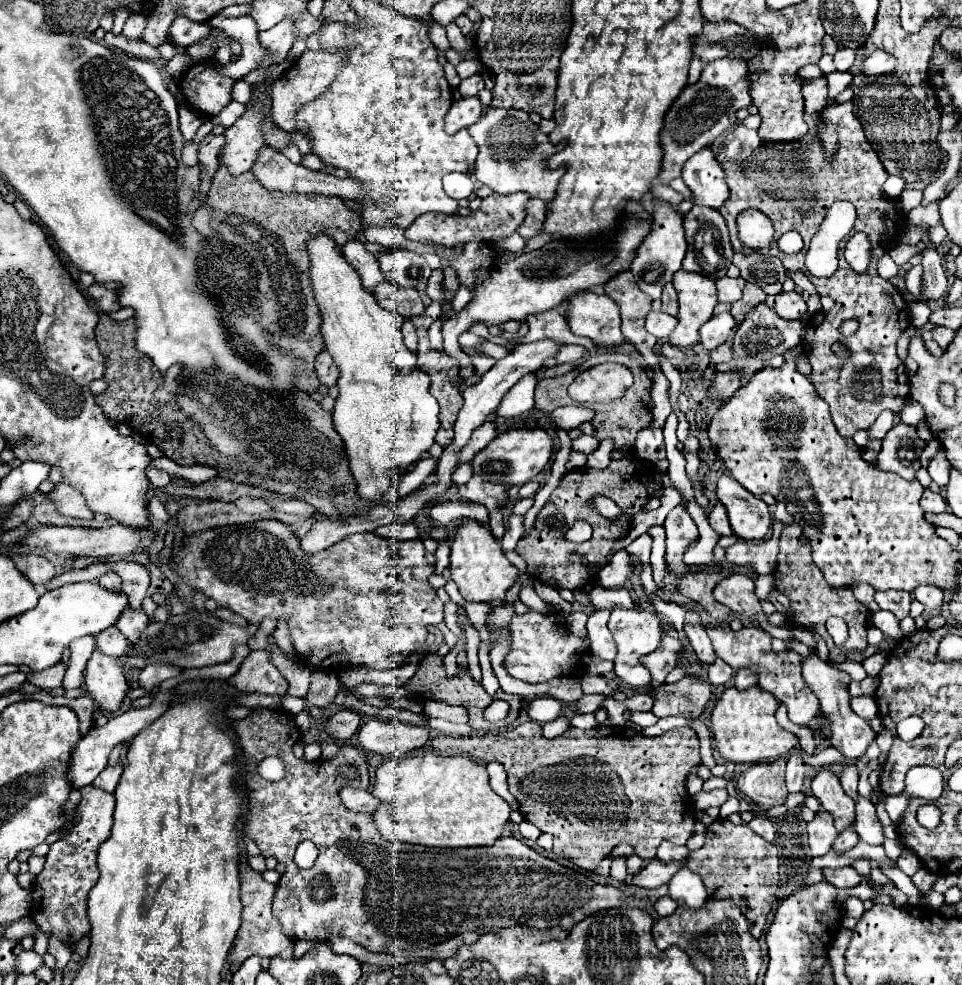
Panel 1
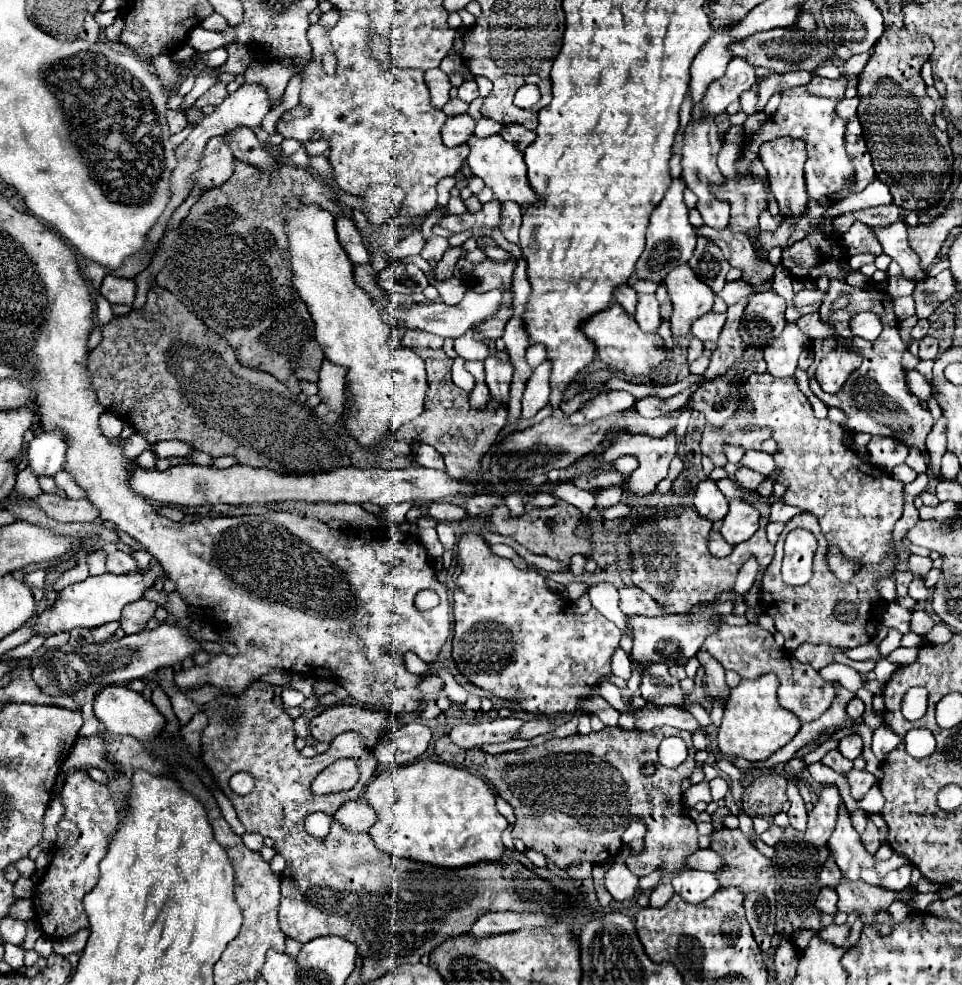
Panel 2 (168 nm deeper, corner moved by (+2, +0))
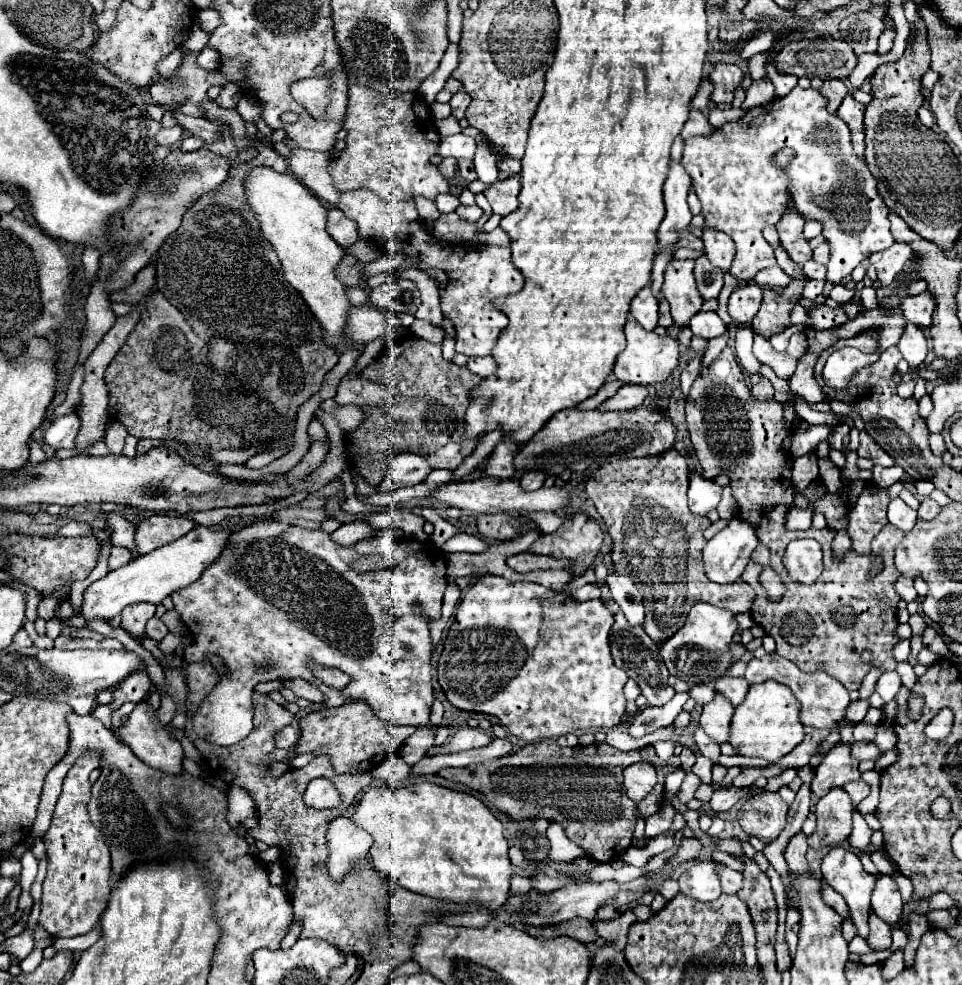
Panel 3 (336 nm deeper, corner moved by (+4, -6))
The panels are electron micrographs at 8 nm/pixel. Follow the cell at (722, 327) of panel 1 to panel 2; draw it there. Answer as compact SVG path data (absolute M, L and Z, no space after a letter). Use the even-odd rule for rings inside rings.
M708 312L706 316L694 320L694 324L692 324L692 334L694 334L698 340L702 340L702 342L706 342L706 340L716 342L718 336L720 336L720 330L722 330L722 326L724 326L724 322L726 322L726 314Z

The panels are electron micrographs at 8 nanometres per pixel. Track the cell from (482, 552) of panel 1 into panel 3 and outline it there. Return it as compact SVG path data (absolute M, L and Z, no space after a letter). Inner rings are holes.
M480 576L476 584L468 586L456 612L456 620L446 636L444 650L438 658L438 684L442 686L448 702L462 710L462 712L478 712L488 714L494 718L500 718L500 724L510 728L510 732L516 738L522 738L526 742L540 742L546 738L558 738L562 734L582 734L582 732L596 732L596 730L608 730L620 724L620 716L626 712L626 698L624 698L624 684L628 682L628 674L614 666L610 656L610 626L614 622L612 612L606 608L602 600L588 600L588 602L576 602L568 592L554 592L540 584L532 582L510 582L500 576Z

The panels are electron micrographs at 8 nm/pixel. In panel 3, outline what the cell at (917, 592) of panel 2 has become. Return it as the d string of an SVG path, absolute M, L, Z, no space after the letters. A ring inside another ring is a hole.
M900 576L896 582L894 582L894 590L896 594L904 600L904 602L912 602L916 598L916 590L914 590L914 580L910 578L904 578Z

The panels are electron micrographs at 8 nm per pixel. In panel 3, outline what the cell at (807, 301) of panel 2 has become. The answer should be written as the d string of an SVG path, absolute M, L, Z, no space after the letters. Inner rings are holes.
M818 306L814 310L810 310L810 320L812 320L812 326L816 326L816 330L824 330L824 328L832 328L832 326L838 326L838 324L844 324L848 322L850 318L846 316L846 312L842 308L828 308L828 306Z

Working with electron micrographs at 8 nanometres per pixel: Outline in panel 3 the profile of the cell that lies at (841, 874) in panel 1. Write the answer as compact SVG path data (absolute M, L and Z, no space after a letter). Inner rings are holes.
M870 914L870 938L868 938L868 944L876 952L880 952L880 950L892 950L892 934L890 934L890 928L886 928L880 922L880 918L876 918L874 914Z

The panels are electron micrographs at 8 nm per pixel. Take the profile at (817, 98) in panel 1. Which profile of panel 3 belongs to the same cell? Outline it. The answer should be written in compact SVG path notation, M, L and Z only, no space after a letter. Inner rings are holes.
M824 80L824 86L820 88L820 94L824 94L828 98L828 112L836 114L840 102L848 94L848 88L842 80Z

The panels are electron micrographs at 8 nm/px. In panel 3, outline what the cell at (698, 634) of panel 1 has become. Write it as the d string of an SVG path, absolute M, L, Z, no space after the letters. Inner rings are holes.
M718 694L714 696L714 700L710 704L704 706L702 716L700 716L700 726L712 738L712 742L716 742L716 744L728 742L732 714L734 714L732 704L728 700L720 698Z

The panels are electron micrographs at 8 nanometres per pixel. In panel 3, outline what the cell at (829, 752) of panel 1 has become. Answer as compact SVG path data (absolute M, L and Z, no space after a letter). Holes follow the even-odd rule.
M762 682L752 684L746 700L736 708L732 718L730 744L742 756L758 756L768 762L778 762L782 756L792 752L804 740L804 736L806 730L800 722L800 702L796 702L788 686L778 682Z

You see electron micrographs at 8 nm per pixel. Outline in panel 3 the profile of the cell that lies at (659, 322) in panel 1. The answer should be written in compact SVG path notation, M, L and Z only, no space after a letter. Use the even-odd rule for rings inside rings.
M646 286L642 288L630 304L630 314L646 330L654 330L658 324L658 296Z

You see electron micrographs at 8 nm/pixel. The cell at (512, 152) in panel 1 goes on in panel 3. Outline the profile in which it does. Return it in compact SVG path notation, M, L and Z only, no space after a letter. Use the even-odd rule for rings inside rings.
M512 176L508 180L496 180L492 186L486 188L484 196L488 198L492 212L498 216L508 216L518 208L518 190L520 190L520 176Z

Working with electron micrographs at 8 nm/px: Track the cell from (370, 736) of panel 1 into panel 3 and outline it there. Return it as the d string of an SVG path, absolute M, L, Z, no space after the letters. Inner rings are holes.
M460 728L448 744L440 746L440 748L430 748L428 754L436 754L436 752L444 752L444 750L452 750L452 752L460 752L460 750L472 750L472 748L482 748L488 746L492 742L492 736L488 736L486 732L478 730L478 728Z

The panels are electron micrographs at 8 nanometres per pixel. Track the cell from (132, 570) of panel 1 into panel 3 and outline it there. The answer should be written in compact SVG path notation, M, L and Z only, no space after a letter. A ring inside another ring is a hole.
M112 548L112 554L110 554L110 570L116 570L120 566L124 566L128 560L132 558L132 552L128 548Z

